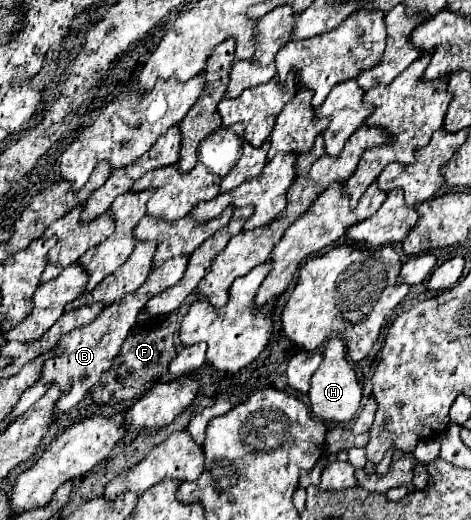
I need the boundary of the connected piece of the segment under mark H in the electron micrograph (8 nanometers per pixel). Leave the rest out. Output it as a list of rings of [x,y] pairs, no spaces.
[[[332,336],[328,340],[328,346],[324,348],[324,360],[322,360],[320,368],[316,370],[316,374],[312,376],[312,388],[310,388],[308,396],[310,396],[312,412],[322,420],[348,422],[356,416],[360,402],[362,402],[362,386],[358,382],[352,360],[348,358],[348,350],[338,336]]]

